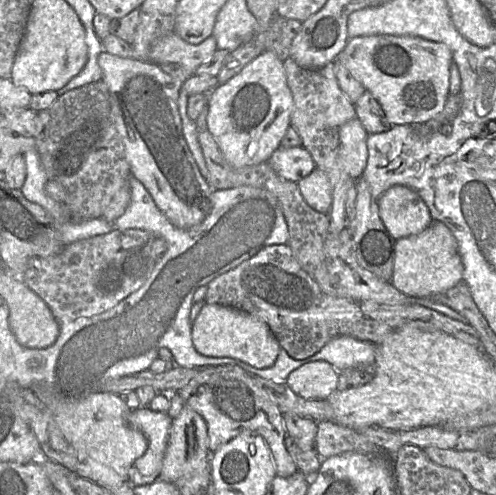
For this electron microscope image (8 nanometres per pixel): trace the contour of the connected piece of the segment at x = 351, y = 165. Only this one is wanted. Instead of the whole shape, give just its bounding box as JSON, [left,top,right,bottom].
[339,117,367,179]

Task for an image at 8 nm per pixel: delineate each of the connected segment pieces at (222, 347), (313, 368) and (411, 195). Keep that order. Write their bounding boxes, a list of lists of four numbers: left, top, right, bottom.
[[192,303,280,368],[286,361,339,400],[377,186,433,240]]

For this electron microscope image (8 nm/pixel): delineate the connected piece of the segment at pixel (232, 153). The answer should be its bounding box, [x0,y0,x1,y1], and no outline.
[208,50,294,168]

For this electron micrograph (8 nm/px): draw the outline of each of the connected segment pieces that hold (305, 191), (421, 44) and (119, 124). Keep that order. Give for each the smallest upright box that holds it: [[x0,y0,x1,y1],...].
[[297,167,332,213],[337,35,453,126],[98,32,217,229]]

